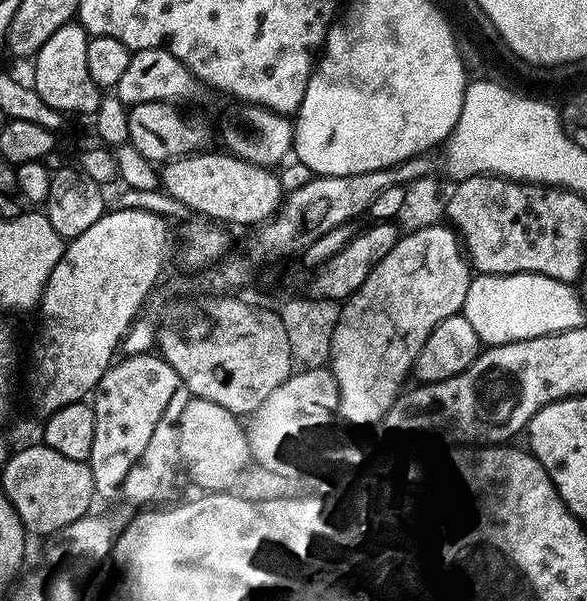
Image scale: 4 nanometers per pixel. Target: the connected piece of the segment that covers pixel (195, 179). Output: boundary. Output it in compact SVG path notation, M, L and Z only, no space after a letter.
M202 149L191 155L168 160L159 175L159 183L177 203L198 211L209 221L254 223L260 225L281 206L283 190L276 170L230 155L224 150Z

